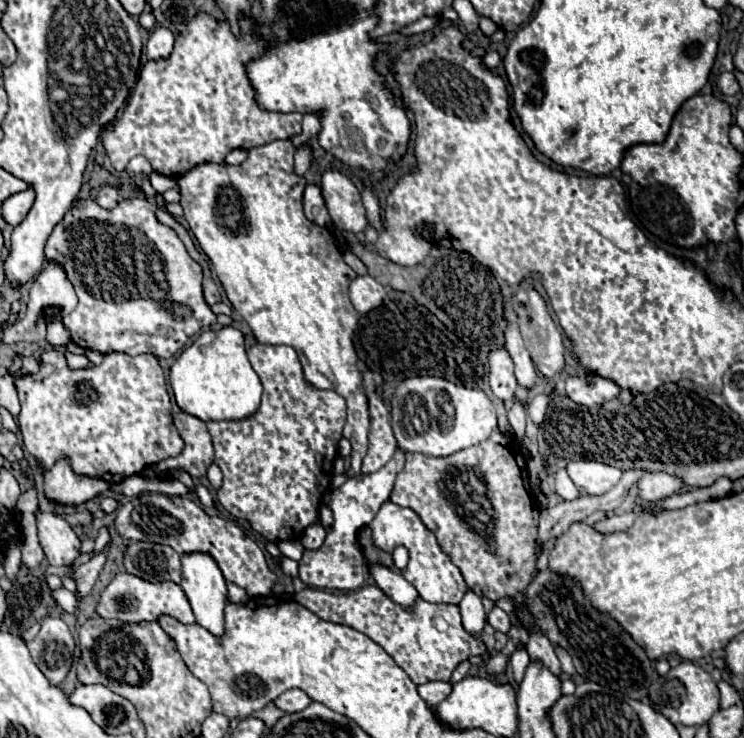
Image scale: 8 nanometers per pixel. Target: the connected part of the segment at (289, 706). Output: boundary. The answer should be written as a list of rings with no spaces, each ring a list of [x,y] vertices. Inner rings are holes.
[[[291,688],[291,690],[285,690],[277,700],[275,700],[275,706],[281,708],[283,712],[299,712],[303,708],[307,708],[311,702],[311,698],[299,690],[299,688]]]

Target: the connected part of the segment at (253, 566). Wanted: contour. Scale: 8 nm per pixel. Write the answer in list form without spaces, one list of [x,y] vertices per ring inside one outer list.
[[[151,492],[133,496],[119,506],[115,530],[123,538],[167,544],[179,554],[209,554],[221,568],[225,580],[241,586],[249,598],[269,596],[273,586],[279,582],[279,576],[269,568],[261,548],[249,536],[245,536],[245,532],[237,524],[225,522],[217,516],[209,516],[189,498]]]

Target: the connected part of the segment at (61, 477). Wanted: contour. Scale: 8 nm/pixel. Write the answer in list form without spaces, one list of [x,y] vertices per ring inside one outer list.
[[[59,460],[51,470],[45,472],[45,496],[59,504],[81,504],[107,488],[109,484],[105,480],[73,474],[67,460]]]

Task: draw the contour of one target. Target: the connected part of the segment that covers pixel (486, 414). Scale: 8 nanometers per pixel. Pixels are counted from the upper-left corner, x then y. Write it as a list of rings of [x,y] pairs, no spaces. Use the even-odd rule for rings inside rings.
[[[433,376],[403,380],[393,394],[391,428],[397,444],[405,452],[423,452],[427,456],[451,456],[463,448],[481,444],[497,428],[497,414],[491,400],[479,388],[465,388]]]

